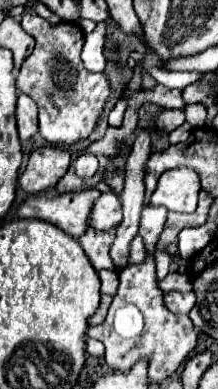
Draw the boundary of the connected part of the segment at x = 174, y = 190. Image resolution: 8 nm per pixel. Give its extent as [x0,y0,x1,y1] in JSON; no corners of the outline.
[151,168,199,212]

